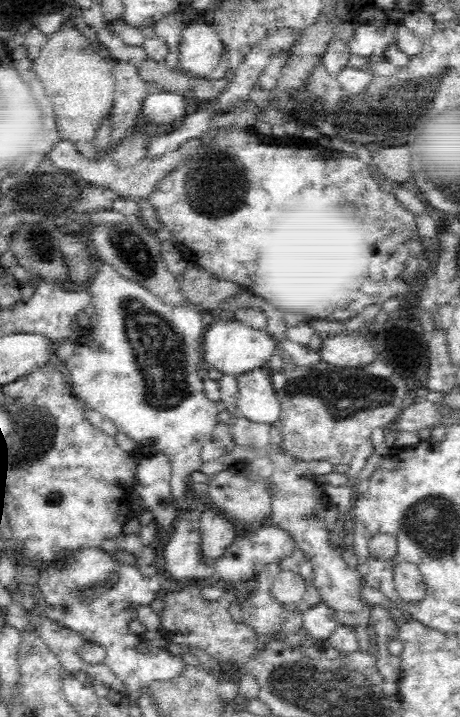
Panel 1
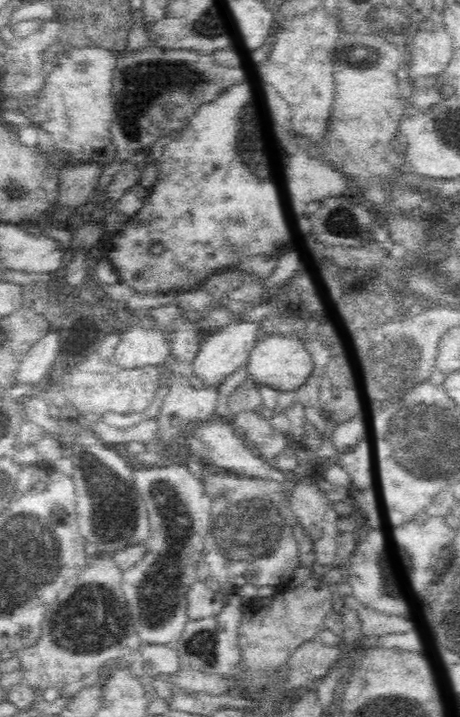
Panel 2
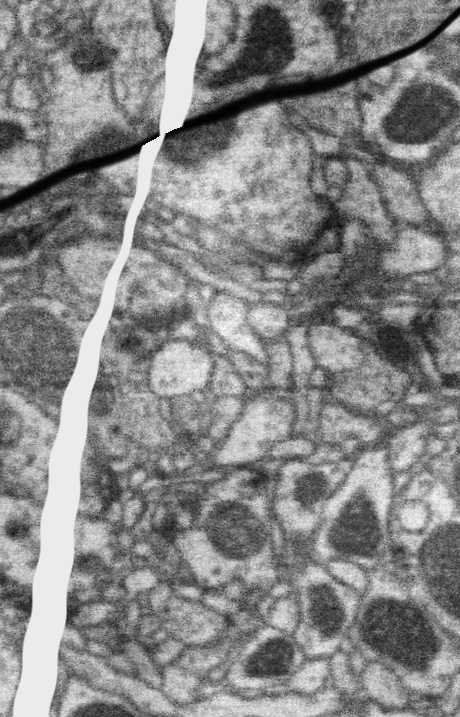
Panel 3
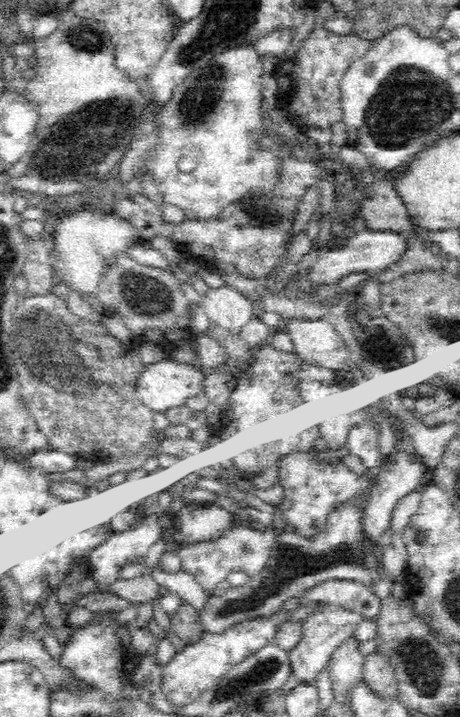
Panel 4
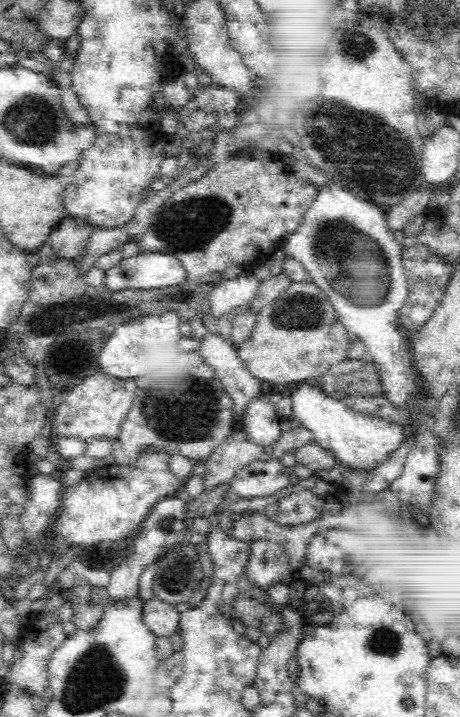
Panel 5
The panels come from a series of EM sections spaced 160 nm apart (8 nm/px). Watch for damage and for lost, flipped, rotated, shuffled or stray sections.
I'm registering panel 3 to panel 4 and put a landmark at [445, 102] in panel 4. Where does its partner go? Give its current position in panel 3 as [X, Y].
[459, 109]

